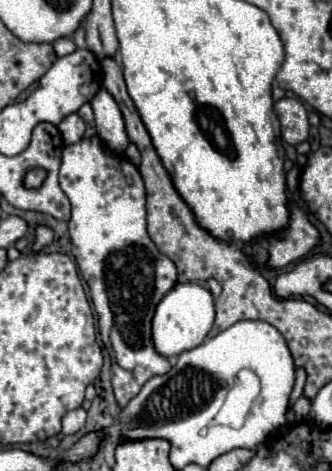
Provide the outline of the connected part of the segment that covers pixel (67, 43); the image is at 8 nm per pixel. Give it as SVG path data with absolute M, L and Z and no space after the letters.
M57 39L53 43L53 49L55 49L57 57L65 57L67 53L75 51L75 43L73 43L73 39Z

